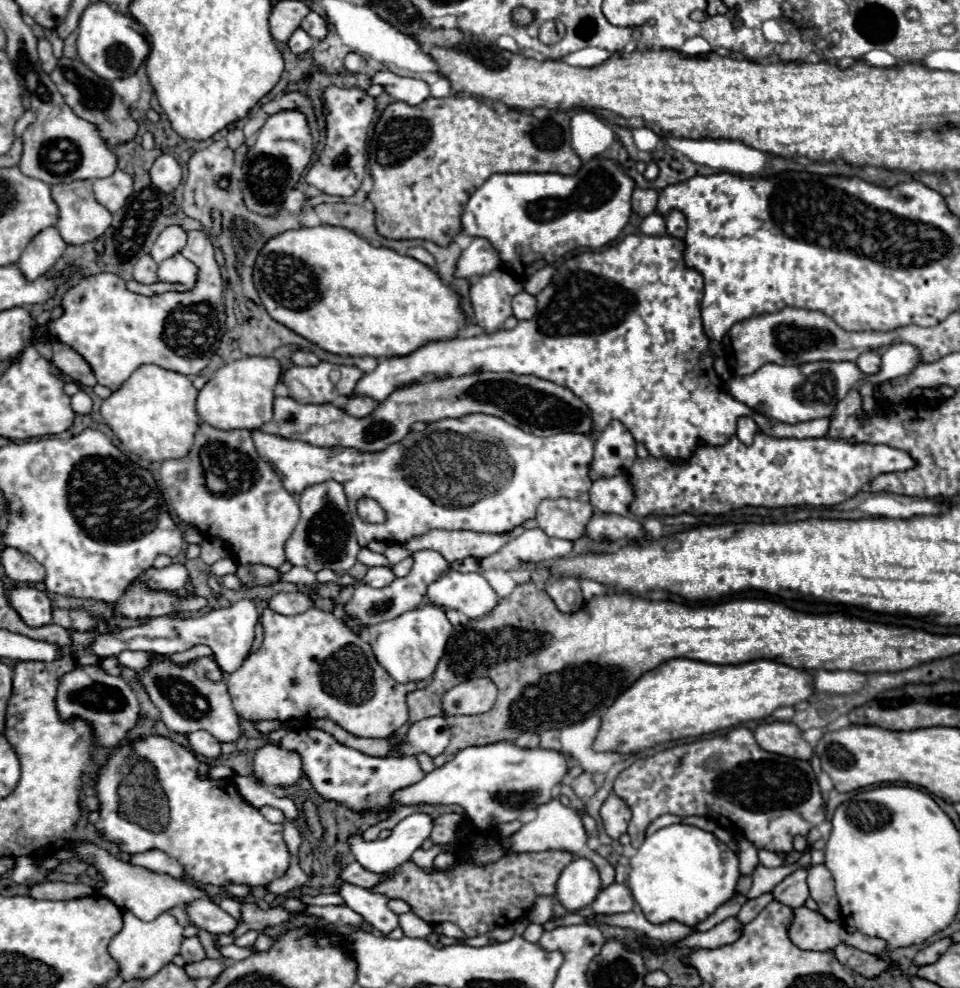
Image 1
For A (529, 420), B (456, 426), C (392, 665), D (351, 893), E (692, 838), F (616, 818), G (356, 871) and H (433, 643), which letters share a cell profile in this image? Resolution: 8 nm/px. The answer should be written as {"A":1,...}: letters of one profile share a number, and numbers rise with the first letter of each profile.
{"A":1,"B":2,"C":3,"D":4,"E":5,"F":6,"G":7,"H":3}

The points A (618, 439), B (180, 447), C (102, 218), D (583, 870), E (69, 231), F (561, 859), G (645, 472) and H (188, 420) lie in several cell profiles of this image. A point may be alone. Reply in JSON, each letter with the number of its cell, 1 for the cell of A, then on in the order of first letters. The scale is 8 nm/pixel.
{"A":1,"B":2,"C":3,"D":4,"E":3,"F":5,"G":6,"H":2}

